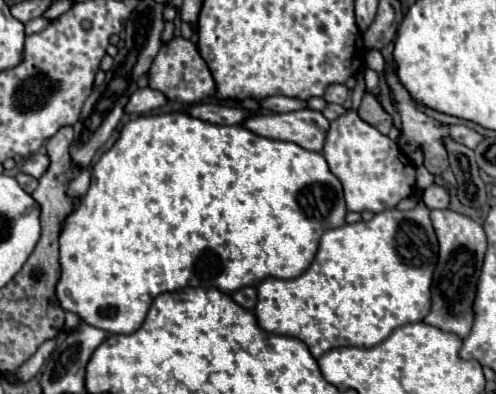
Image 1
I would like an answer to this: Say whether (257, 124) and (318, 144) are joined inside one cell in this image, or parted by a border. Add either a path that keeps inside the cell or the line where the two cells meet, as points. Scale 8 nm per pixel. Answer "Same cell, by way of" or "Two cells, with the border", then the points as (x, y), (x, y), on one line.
Same cell, by way of (306, 143)

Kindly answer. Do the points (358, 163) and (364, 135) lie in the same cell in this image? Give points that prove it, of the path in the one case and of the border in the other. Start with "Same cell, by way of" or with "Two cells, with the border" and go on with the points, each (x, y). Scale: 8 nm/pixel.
Same cell, by way of (351, 155)

